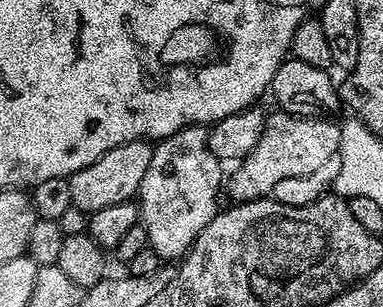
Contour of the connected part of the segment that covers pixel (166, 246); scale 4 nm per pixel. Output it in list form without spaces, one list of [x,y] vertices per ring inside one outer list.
[[[206,125],[201,126],[186,126],[181,128],[177,132],[173,132],[168,136],[168,138],[158,139],[154,143],[151,159],[149,160],[149,169],[145,172],[145,180],[141,180],[141,188],[137,195],[137,205],[141,215],[141,225],[145,228],[147,233],[147,245],[149,249],[157,255],[161,260],[179,260],[182,259],[183,255],[190,250],[191,245],[197,240],[199,233],[206,228],[208,224],[216,216],[217,211],[220,209],[221,203],[219,203],[219,190],[221,194],[221,187],[225,182],[225,170],[223,174],[223,168],[225,168],[224,163],[219,160],[213,152],[210,151],[209,144],[207,143],[208,127]]]

